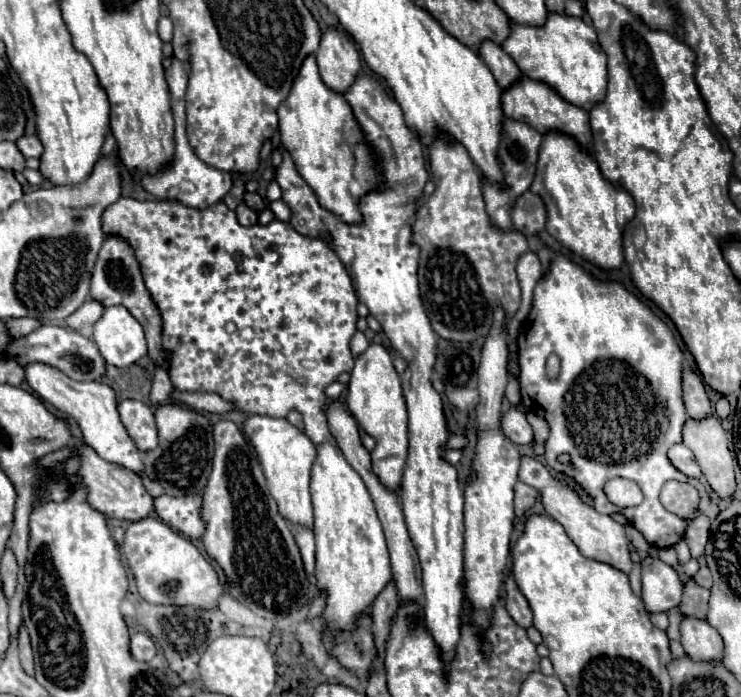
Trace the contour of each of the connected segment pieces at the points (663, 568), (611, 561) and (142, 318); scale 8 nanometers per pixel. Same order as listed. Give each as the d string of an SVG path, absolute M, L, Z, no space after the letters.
M645 558L643 568L643 602L647 612L669 612L675 608L683 594L683 582L673 566Z
M521 458L519 480L529 484L531 488L535 488L541 494L541 500L543 500L547 514L553 520L561 522L561 526L565 528L569 538L575 542L575 546L581 550L581 554L585 554L585 558L605 562L605 564L609 564L609 566L613 566L625 574L631 572L633 560L631 560L631 552L629 552L629 540L627 540L625 530L619 522L615 522L611 516L603 516L595 508L583 504L583 500L571 488L567 488L559 480L555 480L549 474L547 466L537 462L535 458Z
M111 236L103 242L103 248L99 250L99 258L93 270L93 278L91 278L91 300L97 300L103 306L125 306L135 318L137 322L141 322L145 336L147 336L147 348L149 348L149 358L155 366L161 366L165 370L169 370L169 350L165 350L163 346L163 338L161 338L161 314L155 306L155 302L151 300L149 290L145 288L137 258L131 250L131 246L117 236Z

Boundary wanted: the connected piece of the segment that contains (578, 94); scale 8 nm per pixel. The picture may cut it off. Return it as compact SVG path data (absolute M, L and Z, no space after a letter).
M549 14L547 24L541 28L511 24L511 32L513 34L503 42L501 48L515 60L523 74L537 78L539 82L549 82L549 86L553 86L561 98L581 106L587 112L593 108L597 98L605 98L607 54L601 50L593 26L585 24L581 18Z

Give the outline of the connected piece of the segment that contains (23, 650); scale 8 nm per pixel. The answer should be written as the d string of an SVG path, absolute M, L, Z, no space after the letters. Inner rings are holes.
M21 626L19 630L19 658L21 658L21 666L25 674L33 676L33 650L31 650L31 642L29 642L29 634L25 626Z

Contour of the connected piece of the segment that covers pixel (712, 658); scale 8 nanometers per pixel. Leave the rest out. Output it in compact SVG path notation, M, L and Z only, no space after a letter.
M683 618L681 620L681 644L689 658L697 658L697 662L721 662L723 660L723 640L715 628L707 622L697 618Z

